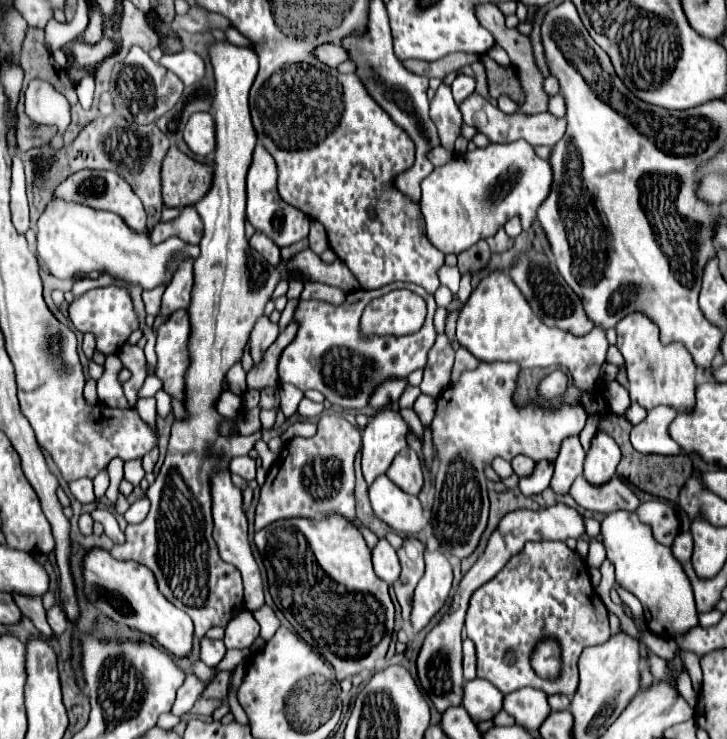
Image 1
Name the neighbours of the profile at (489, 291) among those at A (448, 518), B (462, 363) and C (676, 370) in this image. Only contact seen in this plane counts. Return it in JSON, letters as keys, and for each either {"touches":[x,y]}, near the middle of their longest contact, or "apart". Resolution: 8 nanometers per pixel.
{"A":{"touches":[502,361]},"B":{"touches":[471,353]},"C":{"touches":[628,393]}}

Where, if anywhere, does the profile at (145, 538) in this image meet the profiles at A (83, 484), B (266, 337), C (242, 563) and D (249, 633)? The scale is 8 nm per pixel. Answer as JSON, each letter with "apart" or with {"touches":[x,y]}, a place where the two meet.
{"A":"apart","B":{"touches":[252,328]},"C":{"touches":[215,541]},"D":{"touches":[233,617]}}

